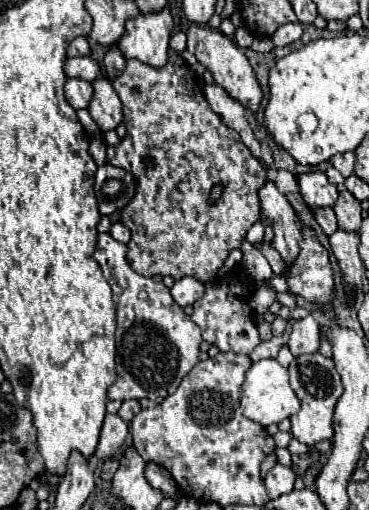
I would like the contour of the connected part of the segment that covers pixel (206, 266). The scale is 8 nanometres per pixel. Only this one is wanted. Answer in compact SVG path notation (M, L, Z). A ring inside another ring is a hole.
M170 49L168 63L164 67L152 67L138 59L126 59L124 73L116 77L112 85L122 101L126 137L118 145L108 147L106 159L114 167L130 167L130 173L138 179L134 199L122 209L122 225L126 225L132 233L126 255L130 267L144 277L170 275L174 279L182 279L190 275L202 283L214 279L228 253L240 247L246 231L260 219L258 189L268 181L262 163L244 147L240 135L224 125L220 115L212 111L196 83L194 71L186 65L180 53ZM146 157L152 165L144 163ZM216 185L222 185L224 191L214 205L208 205L208 197Z

